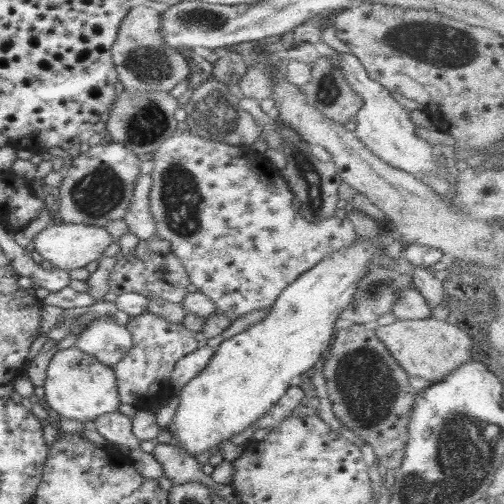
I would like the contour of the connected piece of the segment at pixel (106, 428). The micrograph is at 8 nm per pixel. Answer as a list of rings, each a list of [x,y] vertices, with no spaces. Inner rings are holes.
[[[118,410],[98,416],[94,424],[100,436],[103,436],[106,446],[120,445],[131,450],[140,447],[141,442],[132,433],[131,419]]]

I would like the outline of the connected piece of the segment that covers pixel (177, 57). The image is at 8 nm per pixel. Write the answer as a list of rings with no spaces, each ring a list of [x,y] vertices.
[[[148,4],[131,7],[121,22],[111,49],[111,57],[115,64],[117,80],[130,93],[168,92],[178,82],[188,80],[190,76],[187,58],[181,52],[166,47],[158,29],[160,29],[160,8]]]

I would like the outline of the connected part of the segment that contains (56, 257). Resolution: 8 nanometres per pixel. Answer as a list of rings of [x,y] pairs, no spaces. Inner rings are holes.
[[[62,222],[44,228],[39,234],[36,234],[32,243],[42,258],[52,263],[54,267],[69,272],[86,267],[91,262],[99,262],[102,254],[113,243],[113,240],[105,227]]]

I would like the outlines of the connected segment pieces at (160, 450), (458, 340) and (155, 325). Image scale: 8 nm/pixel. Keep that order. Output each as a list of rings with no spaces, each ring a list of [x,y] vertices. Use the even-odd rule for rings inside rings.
[[[156,443],[152,455],[160,461],[163,473],[173,484],[199,482],[206,486],[214,486],[212,477],[202,472],[202,466],[190,453],[186,453],[178,445]]]
[[[434,317],[423,320],[398,319],[388,326],[374,325],[374,331],[408,377],[422,378],[431,384],[441,382],[452,370],[472,361],[472,338],[454,321],[440,321]]]
[[[147,312],[130,317],[125,327],[132,334],[132,348],[120,362],[111,366],[116,376],[118,397],[120,402],[132,404],[138,411],[151,412],[176,395],[171,384],[176,362],[182,356],[206,346],[208,338],[202,331],[190,330],[184,323],[170,323]]]

